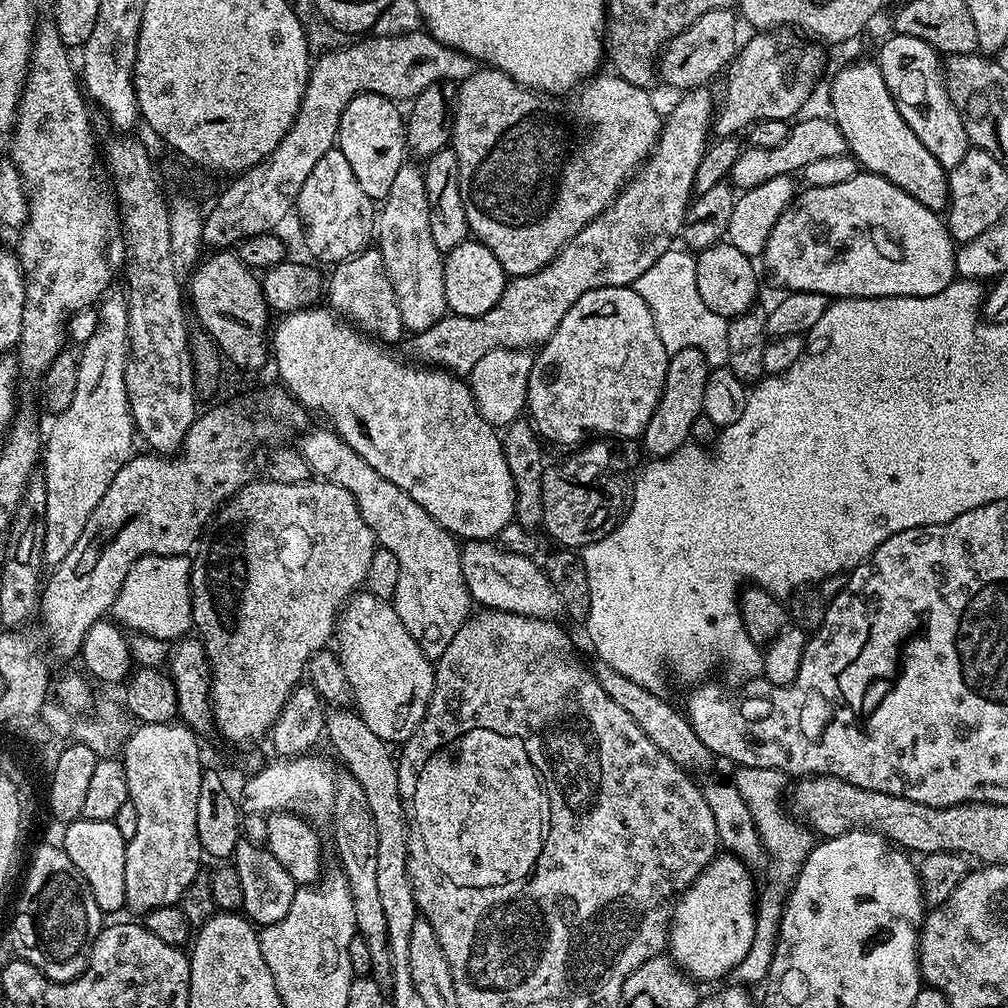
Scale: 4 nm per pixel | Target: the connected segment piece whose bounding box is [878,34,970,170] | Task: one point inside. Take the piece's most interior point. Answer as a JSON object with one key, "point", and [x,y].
{"point":[912,70]}

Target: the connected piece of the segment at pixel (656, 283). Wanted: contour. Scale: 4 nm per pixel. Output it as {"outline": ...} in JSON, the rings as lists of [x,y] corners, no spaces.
{"outline":[[[671,248],[654,265],[636,279],[632,287],[646,302],[655,320],[655,328],[665,349],[671,354],[697,346],[706,357],[709,367],[727,367],[727,317],[715,314],[698,291],[695,257],[685,249]]]}

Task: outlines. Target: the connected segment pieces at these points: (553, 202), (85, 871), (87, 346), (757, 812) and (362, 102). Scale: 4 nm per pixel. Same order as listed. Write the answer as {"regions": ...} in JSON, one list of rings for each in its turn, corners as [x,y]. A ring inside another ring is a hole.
{"regions":[[[[480,66],[470,78],[459,81],[456,94],[456,117],[452,127],[450,147],[458,158],[458,174],[460,175],[460,189],[462,190],[462,206],[466,210],[466,222],[469,233],[481,244],[486,245],[498,258],[502,270],[509,277],[534,274],[546,267],[551,260],[578,234],[578,230],[585,228],[598,214],[602,214],[615,200],[626,181],[647,160],[660,136],[662,116],[656,113],[652,105],[649,89],[639,88],[615,74],[597,74],[581,83],[571,94],[561,98],[551,92],[537,92],[524,87],[514,78],[510,78],[502,70],[491,66]],[[556,116],[564,116],[564,124]]],[[[79,819],[63,829],[62,847],[70,862],[78,866],[78,874],[86,878],[94,902],[98,902],[101,913],[116,912],[126,904],[126,850],[128,845],[122,838],[115,820],[98,822]]],[[[108,294],[99,301],[98,330],[79,349],[78,386],[74,398],[64,412],[55,417],[42,444],[42,475],[46,486],[46,534],[44,563],[55,566],[74,550],[74,542],[82,538],[94,506],[102,502],[102,494],[110,490],[114,474],[132,459],[134,425],[128,410],[126,394],[126,362],[128,361],[127,310],[123,295]]],[[[742,768],[735,769],[734,783],[738,794],[750,806],[750,814],[756,823],[756,829],[764,843],[764,850],[769,861],[776,863],[776,872],[768,876],[768,889],[763,889],[762,899],[756,905],[756,933],[750,946],[750,954],[738,962],[734,976],[744,984],[756,984],[767,981],[768,968],[776,953],[776,939],[780,933],[780,919],[784,913],[784,901],[792,887],[796,875],[806,862],[814,847],[814,833],[799,819],[788,820],[784,808],[780,805],[780,795],[784,792],[785,773],[778,768]]],[[[359,92],[342,110],[342,120],[338,126],[336,143],[350,162],[358,184],[374,202],[383,202],[390,194],[390,186],[394,186],[398,170],[406,163],[406,120],[396,108],[399,108],[397,101],[387,100],[373,92]]]]}

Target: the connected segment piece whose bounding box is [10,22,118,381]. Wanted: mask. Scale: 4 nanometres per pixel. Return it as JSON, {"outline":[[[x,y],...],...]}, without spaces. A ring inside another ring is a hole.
{"outline":[[[41,23],[36,29],[36,35],[32,38],[32,63],[28,66],[28,77],[24,83],[24,93],[20,95],[20,106],[16,109],[16,127],[12,129],[10,141],[11,163],[16,165],[20,171],[20,177],[24,183],[24,190],[28,194],[28,220],[23,228],[19,229],[20,245],[14,248],[20,258],[20,265],[24,271],[24,281],[26,282],[26,306],[22,310],[22,334],[18,345],[18,372],[21,377],[29,376],[30,379],[39,381],[44,375],[44,371],[58,358],[60,352],[65,351],[66,325],[69,316],[74,312],[80,312],[83,308],[91,308],[109,291],[108,283],[112,280],[112,264],[108,261],[108,243],[112,240],[112,227],[118,224],[118,208],[111,200],[108,201],[106,193],[100,189],[100,184],[96,181],[96,140],[92,137],[92,124],[88,121],[88,108],[85,93],[81,85],[74,77],[68,73],[70,63],[68,60],[68,45],[62,42],[58,34],[55,23]]]}

